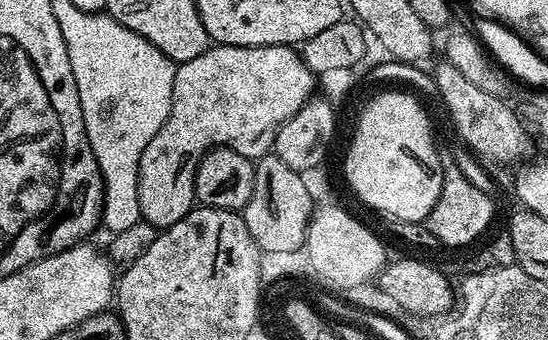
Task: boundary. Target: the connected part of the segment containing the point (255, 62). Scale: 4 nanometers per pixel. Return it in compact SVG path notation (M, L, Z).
M212 44L197 59L178 62L173 79L171 113L161 131L149 139L149 147L141 153L137 175L139 216L157 231L167 229L190 213L196 204L195 172L199 158L209 149L226 147L241 155L258 159L272 152L275 132L304 103L299 97L310 87L307 62L298 48L290 45L217 45Z

